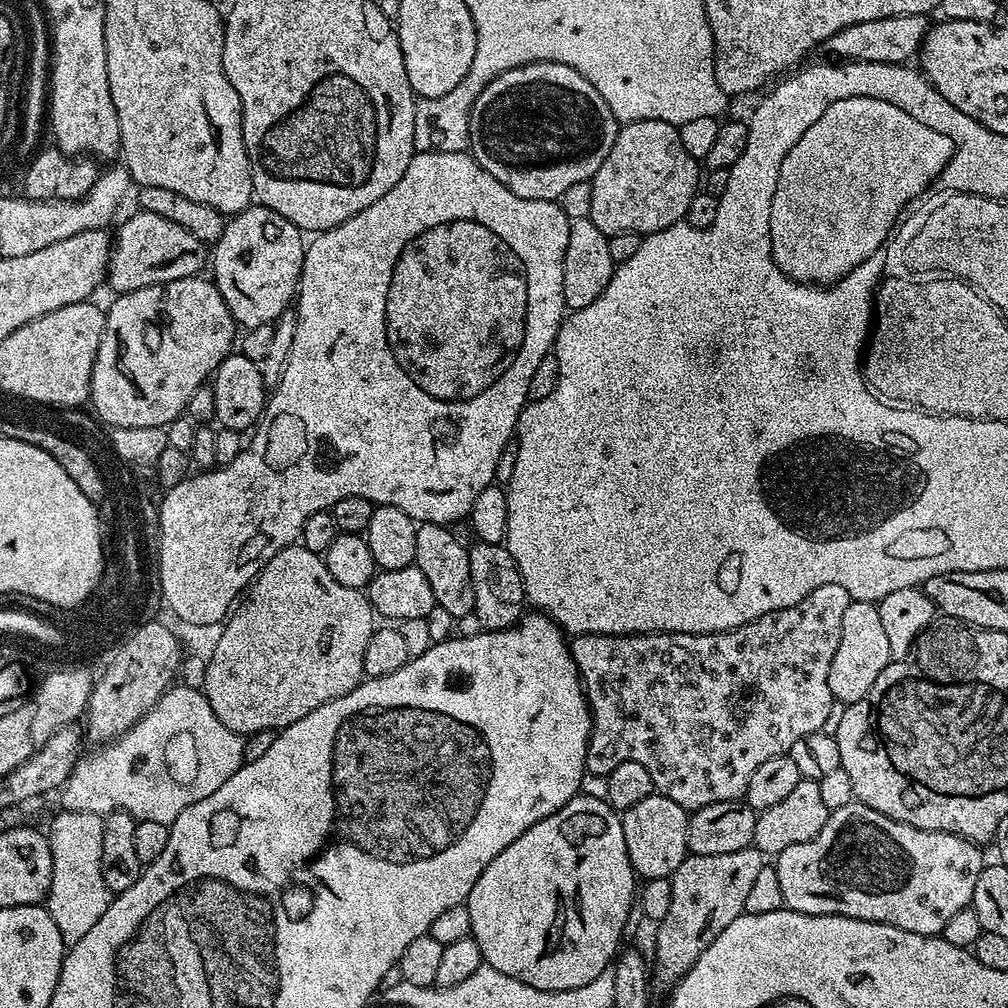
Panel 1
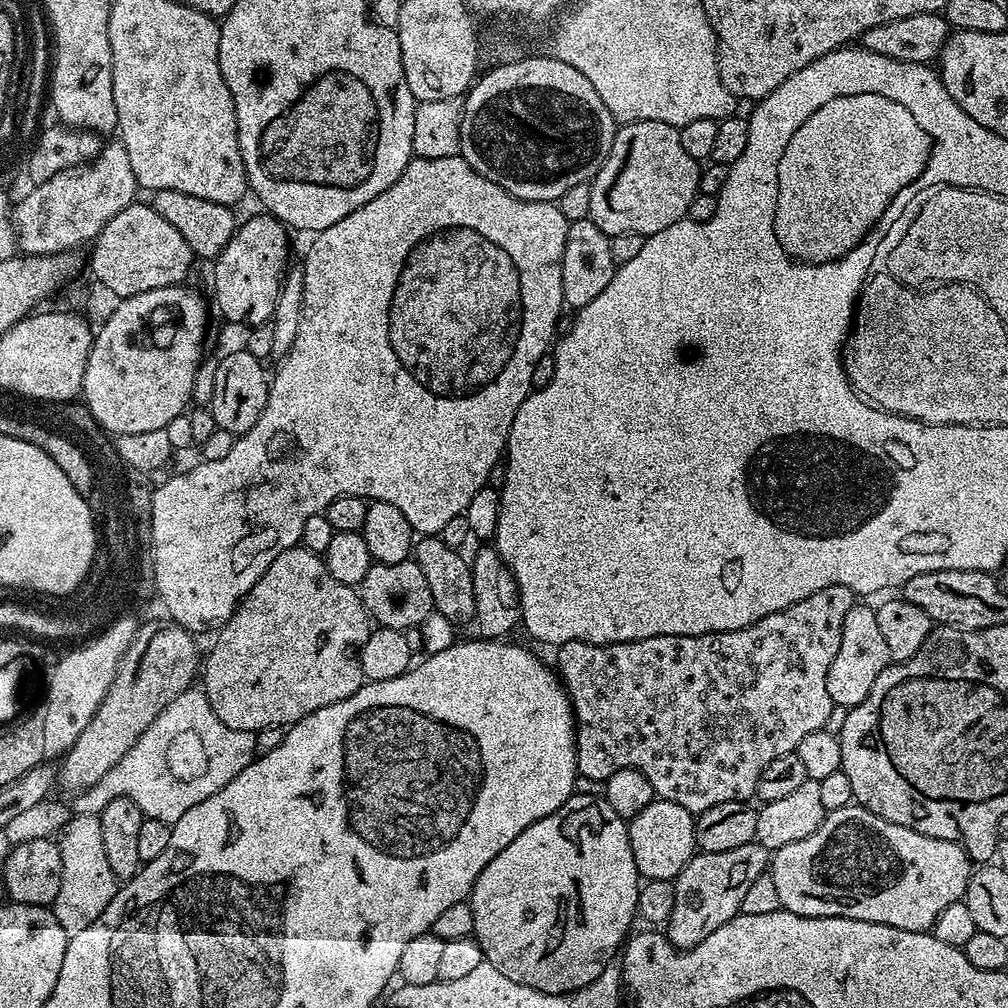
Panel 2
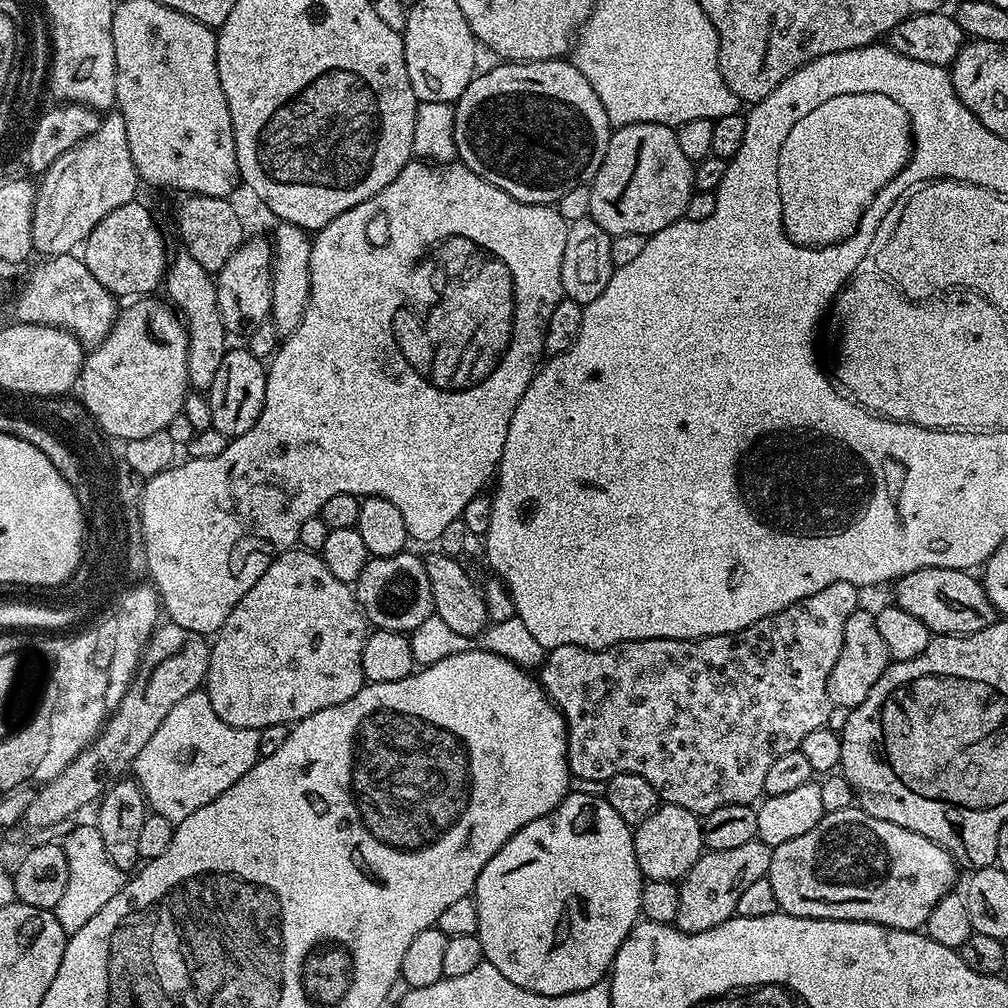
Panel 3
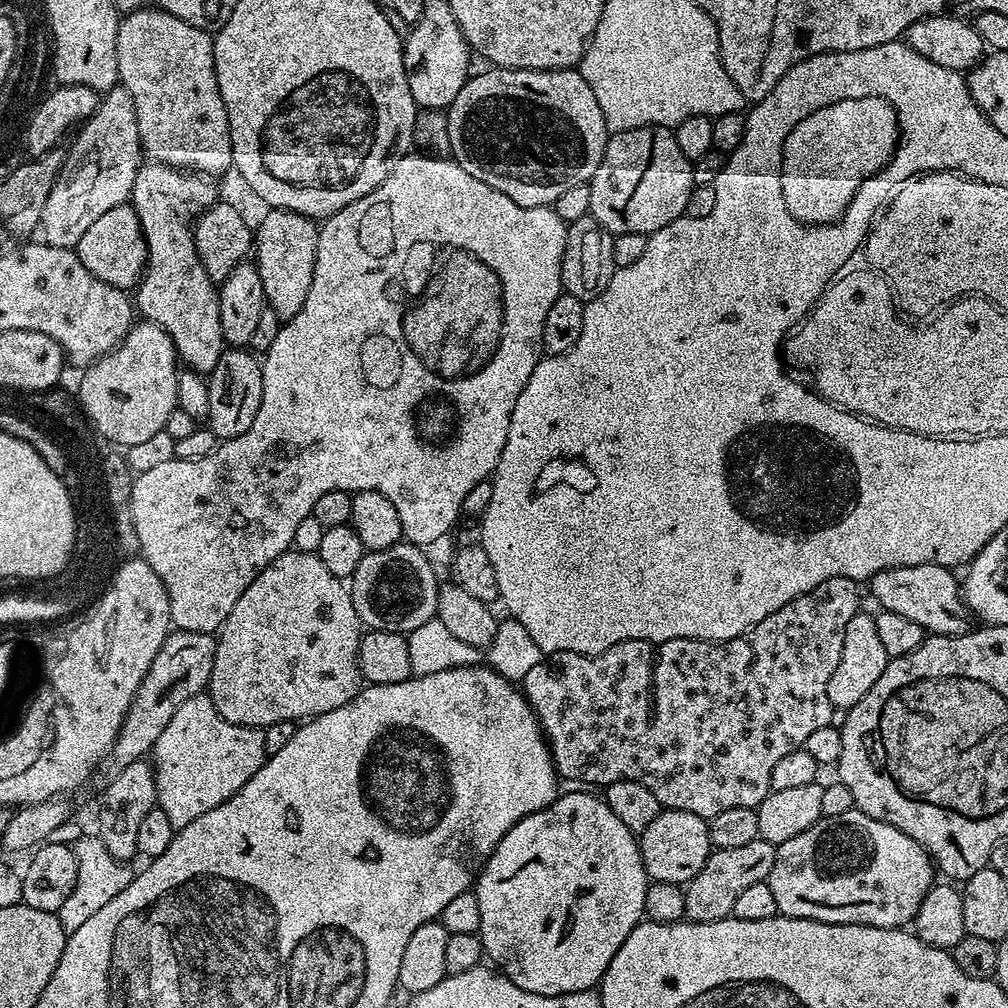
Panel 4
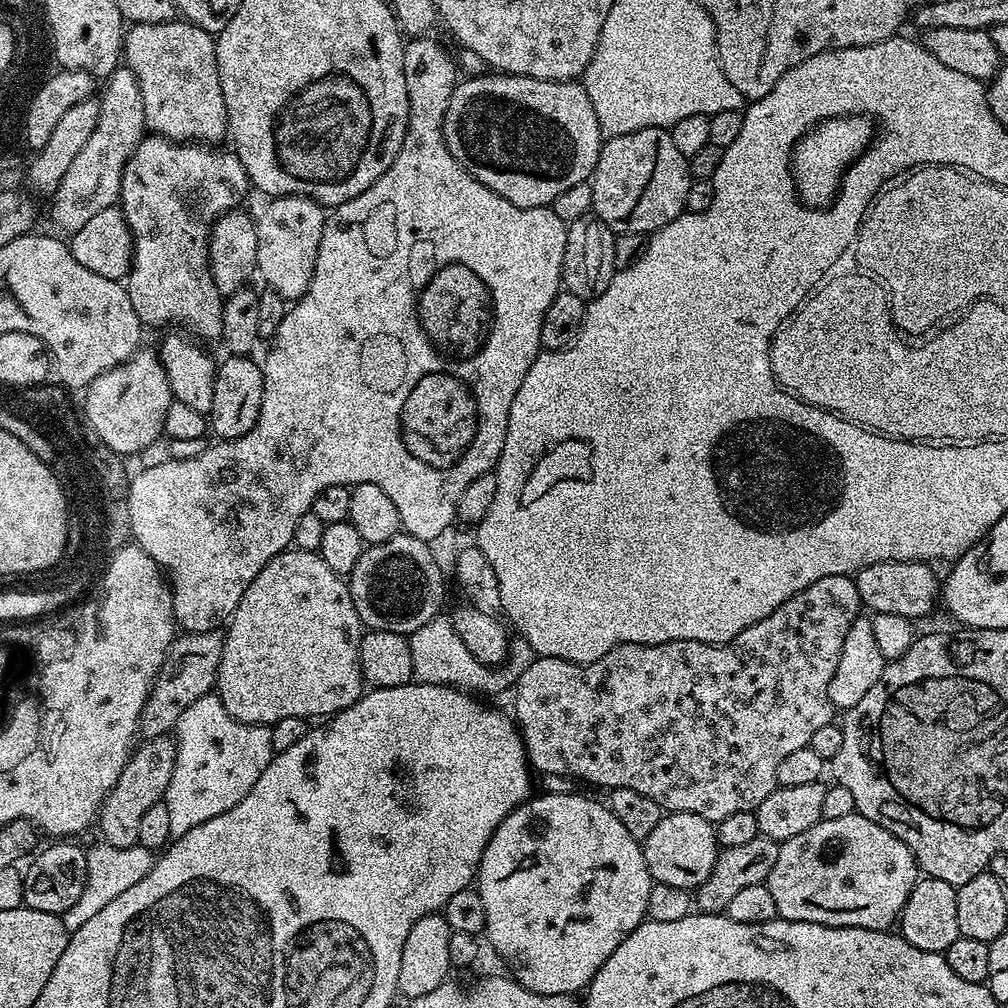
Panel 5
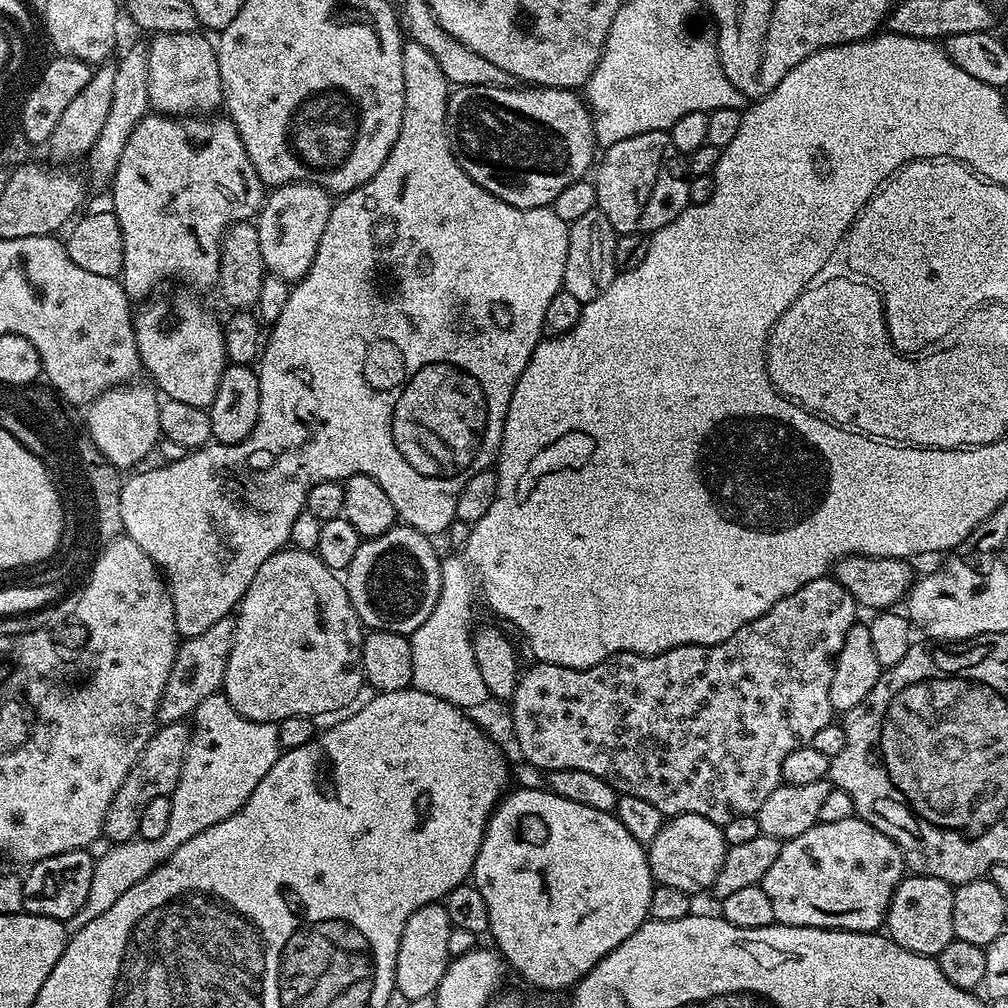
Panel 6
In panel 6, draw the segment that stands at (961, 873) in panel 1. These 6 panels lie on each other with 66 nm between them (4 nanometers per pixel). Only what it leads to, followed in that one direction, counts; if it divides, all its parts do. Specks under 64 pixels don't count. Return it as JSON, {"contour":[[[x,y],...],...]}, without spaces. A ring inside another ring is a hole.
{"contour":[[[855,815],[843,822],[816,824],[806,834],[783,841],[762,887],[778,924],[874,932],[885,923],[894,890],[905,875],[898,845]]]}

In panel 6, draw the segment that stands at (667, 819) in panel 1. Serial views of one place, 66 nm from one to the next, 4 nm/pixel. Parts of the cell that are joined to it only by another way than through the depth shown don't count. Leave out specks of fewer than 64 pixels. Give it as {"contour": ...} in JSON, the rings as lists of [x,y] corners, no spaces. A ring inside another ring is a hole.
{"contour":[[[698,814],[674,816],[662,826],[662,830],[658,830],[658,838],[647,845],[646,851],[652,879],[656,884],[674,886],[689,894],[704,892],[707,888],[709,891],[715,885],[718,870],[724,861],[724,829],[710,822],[710,818],[702,818]]]}

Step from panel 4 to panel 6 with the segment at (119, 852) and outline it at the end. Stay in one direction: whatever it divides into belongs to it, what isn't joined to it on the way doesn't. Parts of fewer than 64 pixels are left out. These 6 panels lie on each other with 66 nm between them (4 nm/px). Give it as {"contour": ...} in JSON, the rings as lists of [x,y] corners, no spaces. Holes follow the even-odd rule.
{"contour":[[[187,723],[160,724],[157,727],[150,742],[146,742],[146,750],[142,750],[130,774],[126,774],[122,786],[118,786],[118,794],[114,794],[114,802],[110,802],[110,810],[106,810],[103,839],[112,844],[126,844],[139,837],[138,821],[141,820],[142,810],[146,810],[150,798],[171,796],[178,786],[178,778],[182,774],[182,766],[188,753],[189,739],[190,728]]]}

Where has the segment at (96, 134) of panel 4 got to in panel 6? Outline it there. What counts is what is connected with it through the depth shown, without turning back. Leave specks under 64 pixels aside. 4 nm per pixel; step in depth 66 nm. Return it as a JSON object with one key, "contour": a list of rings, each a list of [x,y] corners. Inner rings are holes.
{"contour":[[[143,43],[134,45],[133,48],[130,49],[129,52],[121,58],[121,60],[117,59],[115,61],[115,66],[116,74],[114,76],[114,99],[112,100],[110,105],[110,114],[108,115],[108,117],[106,117],[106,126],[102,126],[102,134],[98,134],[98,142],[94,142],[94,146],[91,148],[90,151],[88,151],[88,155],[86,157],[86,163],[88,163],[89,172],[87,172],[87,175],[90,177],[90,180],[90,175],[92,175],[92,180],[96,184],[107,185],[114,178],[114,174],[118,170],[118,158],[122,154],[122,150],[126,150],[126,142],[130,142],[130,134],[134,134],[134,126],[138,126],[138,122],[142,122],[142,118],[144,116],[149,115],[150,112],[150,105],[148,102],[148,99],[150,98],[150,90],[148,89],[148,83],[150,82],[150,74],[148,73],[148,54],[145,45]]]}

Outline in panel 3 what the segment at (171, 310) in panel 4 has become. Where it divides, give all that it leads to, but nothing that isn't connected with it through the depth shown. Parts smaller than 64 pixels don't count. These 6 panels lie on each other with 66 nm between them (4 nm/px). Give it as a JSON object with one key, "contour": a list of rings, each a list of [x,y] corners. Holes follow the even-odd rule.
{"contour":[[[177,252],[177,256],[175,253],[171,257],[162,288],[168,291],[167,303],[182,314],[184,326],[188,329],[188,387],[204,394],[218,375],[218,365],[222,362],[230,336],[224,330],[222,314],[218,314],[218,294],[213,273],[202,270],[202,266],[198,266],[188,252]]]}

